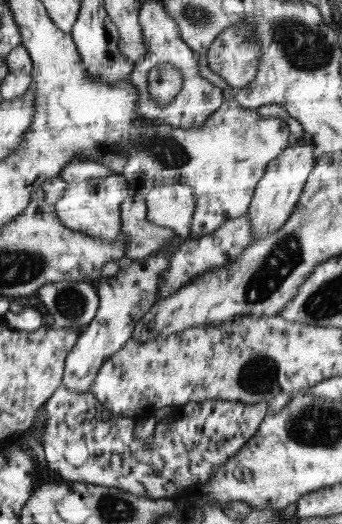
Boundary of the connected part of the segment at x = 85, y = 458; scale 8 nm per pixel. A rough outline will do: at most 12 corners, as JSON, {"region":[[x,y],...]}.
{"region":[[62,385],[41,443],[64,482],[171,498],[252,438],[264,403],[188,402],[151,440]]}

